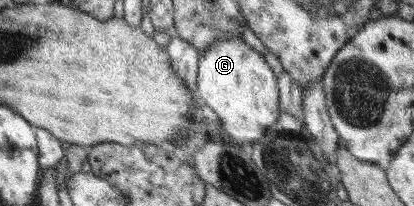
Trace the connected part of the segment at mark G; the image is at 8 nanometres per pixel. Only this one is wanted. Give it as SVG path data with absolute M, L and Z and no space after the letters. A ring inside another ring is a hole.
M241 36L220 38L200 58L196 78L200 102L207 104L219 117L222 130L227 132L232 142L240 147L247 147L251 142L263 139L272 124L280 115L278 78L267 61L255 49L247 45Z

